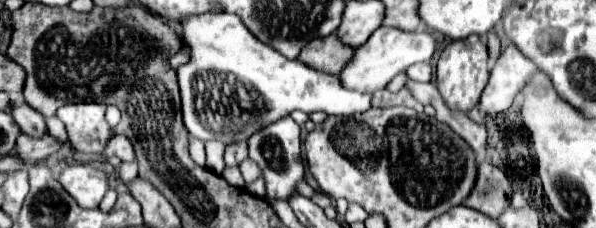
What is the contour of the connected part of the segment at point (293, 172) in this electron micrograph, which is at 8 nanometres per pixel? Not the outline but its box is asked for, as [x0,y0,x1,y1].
[248,117,304,203]

